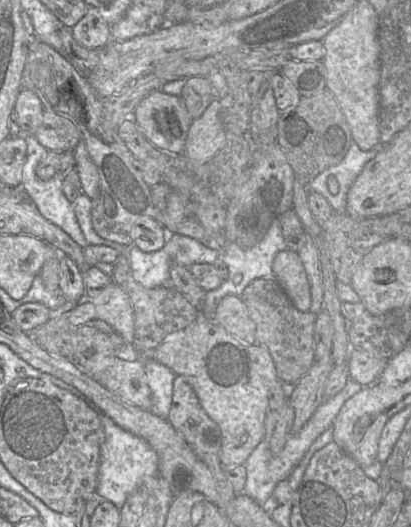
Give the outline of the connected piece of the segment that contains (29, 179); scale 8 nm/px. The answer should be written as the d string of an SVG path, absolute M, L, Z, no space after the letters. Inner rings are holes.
M21 130L16 137L23 137L27 144L26 158L22 171L21 189L36 205L40 214L49 222L60 227L65 231L81 248L85 249L89 244L80 228L77 221L73 203L71 203L63 193L62 176L64 174L56 174L48 180L40 180L36 176L36 167L38 163L46 156L48 151L43 147L37 139L28 133ZM27 137L27 138L26 138Z

